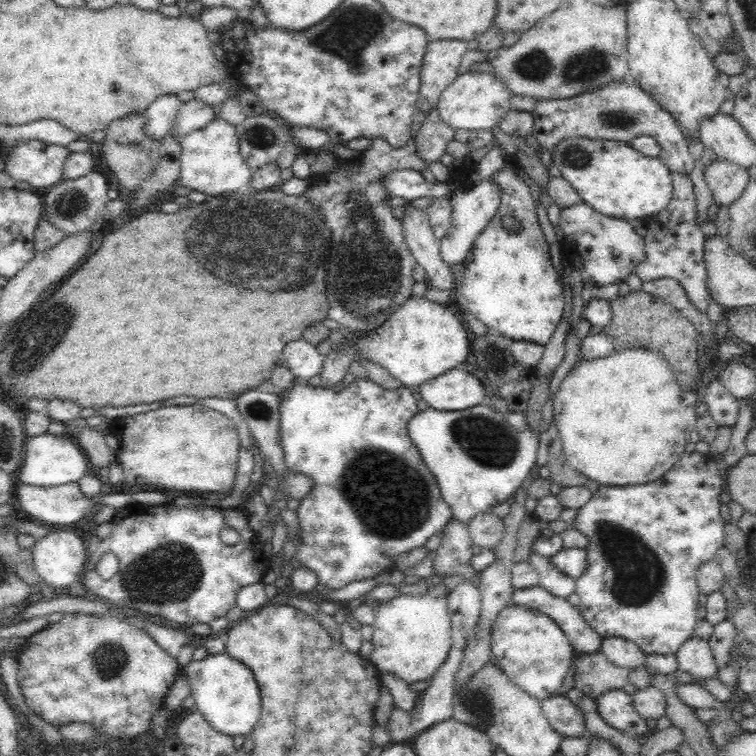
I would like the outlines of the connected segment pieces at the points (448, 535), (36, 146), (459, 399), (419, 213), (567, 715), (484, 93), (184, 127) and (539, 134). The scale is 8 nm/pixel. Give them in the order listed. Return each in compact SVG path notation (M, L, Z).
M454 518L441 531L440 545L436 549L436 557L433 562L433 572L436 575L442 574L465 576L467 584L471 579L479 579L480 572L472 569L470 558L472 553L473 540L469 535L466 523Z
M37 140L17 143L7 160L5 172L16 182L26 182L42 193L63 180L65 160L70 153L67 146Z
M456 366L417 387L417 394L436 410L464 410L484 400L482 382Z
M408 207L401 219L409 250L416 264L424 268L429 287L445 291L454 288L451 266L439 254L439 241L432 232L427 211Z
M566 694L545 698L541 701L541 709L548 719L549 726L563 738L578 738L587 733L584 713Z
M468 70L456 76L454 82L450 82L442 90L436 110L439 118L453 129L464 128L471 133L490 131L490 128L498 125L503 115L511 110L511 95L506 85L496 75L484 70Z
M193 99L190 102L184 102L180 106L176 120L168 130L168 135L172 135L176 141L181 142L184 136L206 126L216 116L218 116L217 108L200 100Z
M631 75L604 86L583 92L576 97L561 99L537 99L530 140L544 146L548 152L564 138L586 137L629 143L633 138L646 135L654 138L661 148L659 159L674 172L691 174L695 167L695 155L689 150L684 133L674 119L650 96Z

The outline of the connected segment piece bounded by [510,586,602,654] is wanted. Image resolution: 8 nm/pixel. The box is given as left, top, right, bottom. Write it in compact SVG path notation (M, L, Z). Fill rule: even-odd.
M534 586L516 589L510 605L524 606L546 614L564 631L577 654L584 652L592 654L600 648L602 637L592 630L579 609L570 605L570 601L557 598L544 588Z

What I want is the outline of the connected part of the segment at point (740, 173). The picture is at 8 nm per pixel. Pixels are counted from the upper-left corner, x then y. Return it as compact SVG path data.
M719 157L704 166L702 175L718 205L730 205L738 200L750 180L743 166Z

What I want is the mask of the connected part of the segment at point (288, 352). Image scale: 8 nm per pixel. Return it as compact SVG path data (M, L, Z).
M300 337L290 340L279 358L286 365L298 382L308 382L312 376L320 374L324 355L318 352L316 345Z

